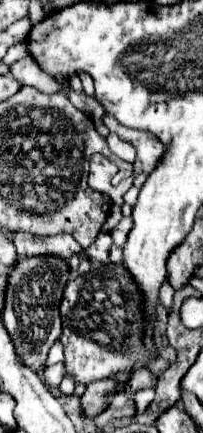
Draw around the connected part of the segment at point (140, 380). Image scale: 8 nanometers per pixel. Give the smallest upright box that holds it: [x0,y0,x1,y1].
[122,365,158,397]

